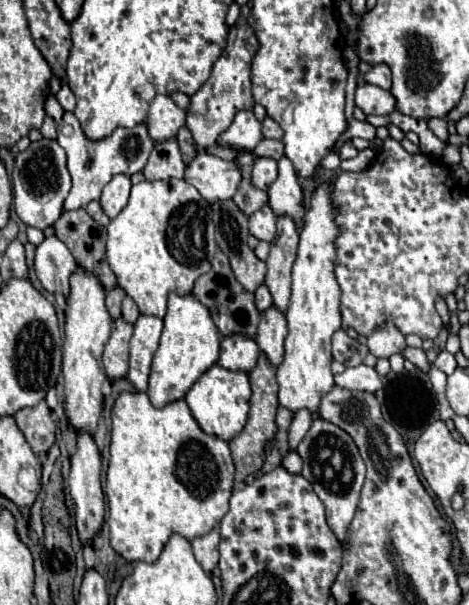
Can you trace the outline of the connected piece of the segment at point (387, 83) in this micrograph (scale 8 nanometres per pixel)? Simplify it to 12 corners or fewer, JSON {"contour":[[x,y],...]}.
{"contour":[[374,66],[364,74],[368,84],[390,90],[390,68]]}

